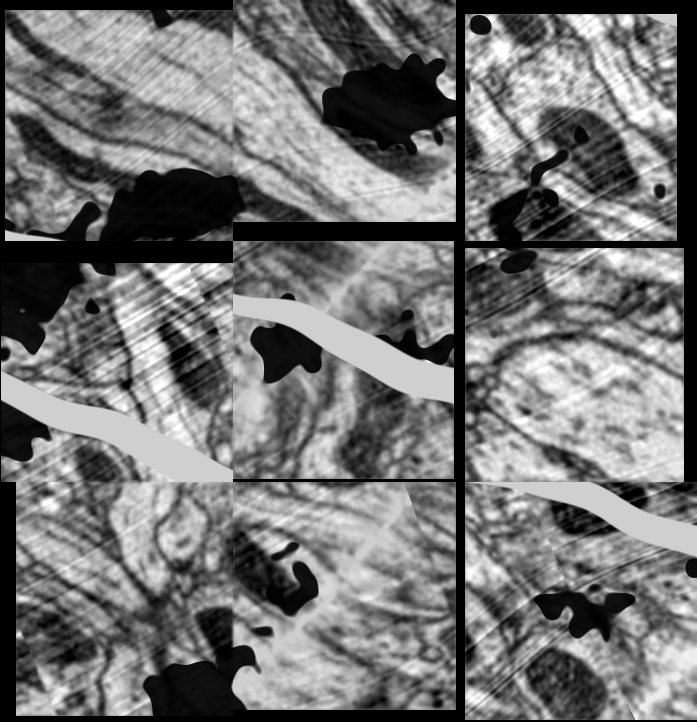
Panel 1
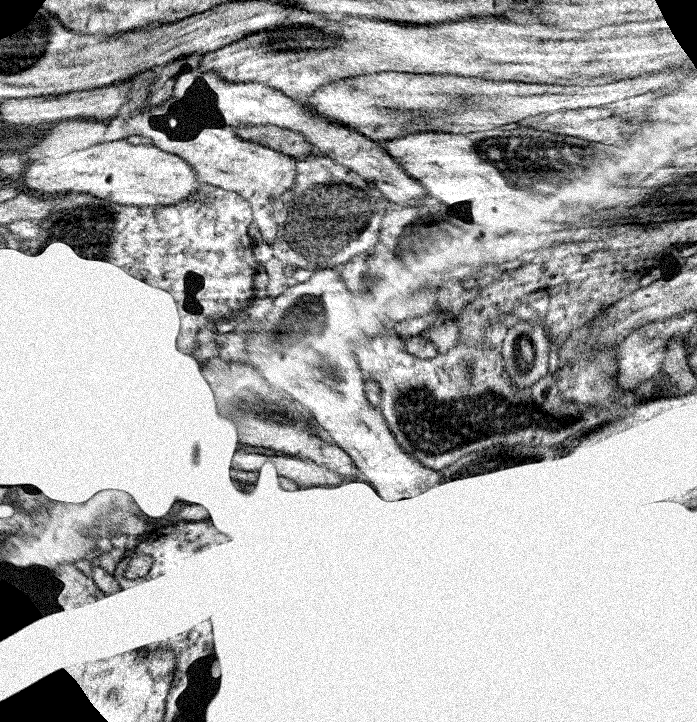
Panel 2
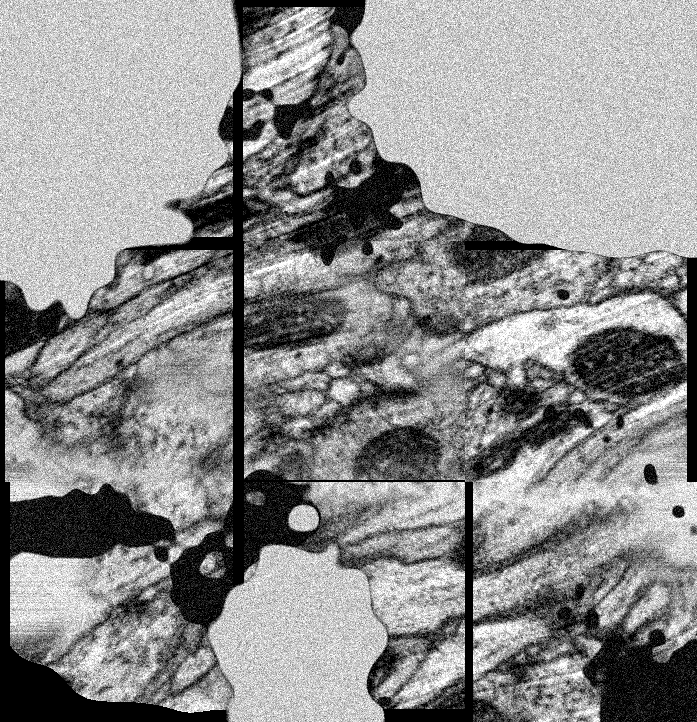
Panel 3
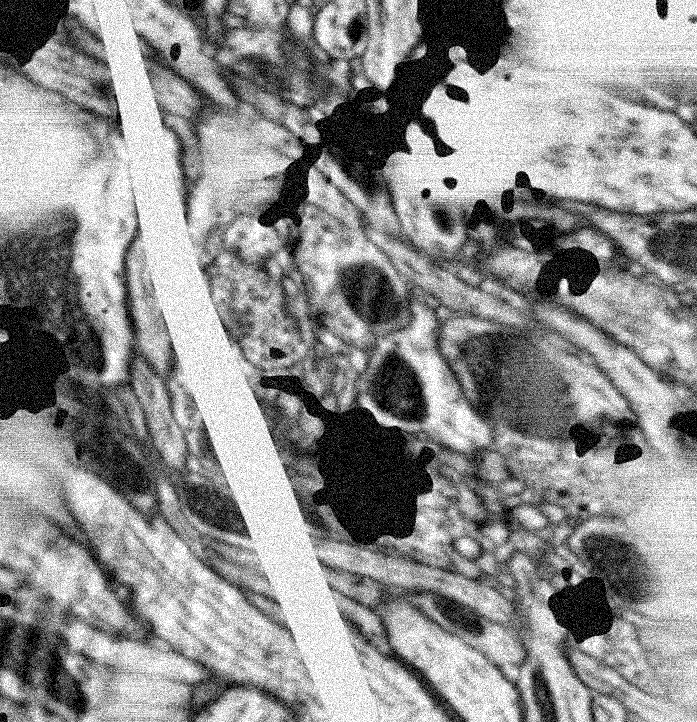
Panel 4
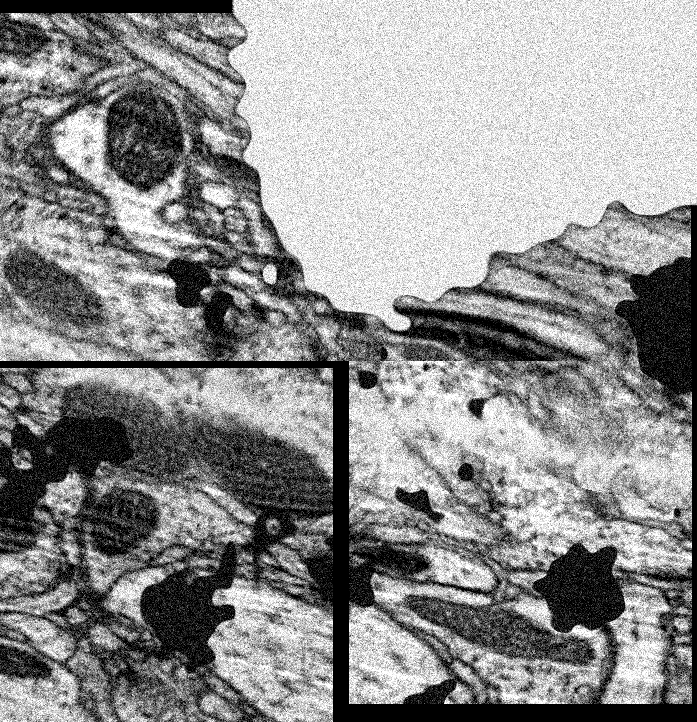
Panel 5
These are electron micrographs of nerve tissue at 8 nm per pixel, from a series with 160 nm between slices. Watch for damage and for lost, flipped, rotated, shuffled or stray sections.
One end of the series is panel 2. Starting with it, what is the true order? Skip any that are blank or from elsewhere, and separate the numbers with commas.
2, 4, 1, 3, 5

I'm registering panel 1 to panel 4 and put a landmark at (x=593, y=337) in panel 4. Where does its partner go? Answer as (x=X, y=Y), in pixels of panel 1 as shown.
(x=565, y=204)

